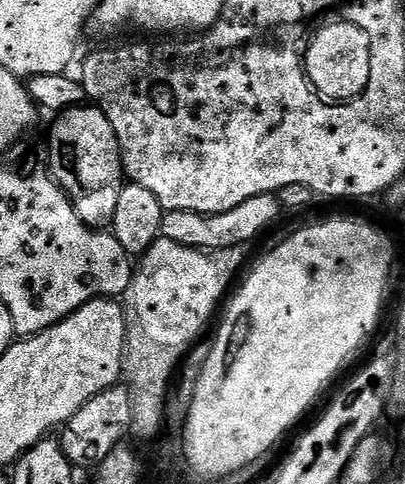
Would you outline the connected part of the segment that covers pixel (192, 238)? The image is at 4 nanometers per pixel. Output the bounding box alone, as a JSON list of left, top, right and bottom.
[161,194,282,252]

